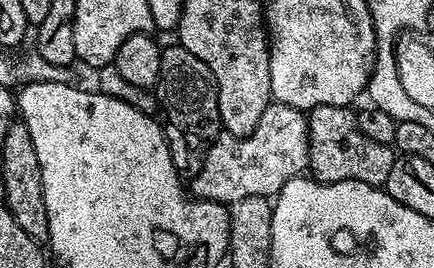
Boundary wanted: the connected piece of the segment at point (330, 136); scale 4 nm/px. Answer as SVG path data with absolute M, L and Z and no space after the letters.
M318 105L308 116L308 171L320 183L362 181L383 188L394 165L397 152L387 143L379 143L358 130L358 115L351 106Z

